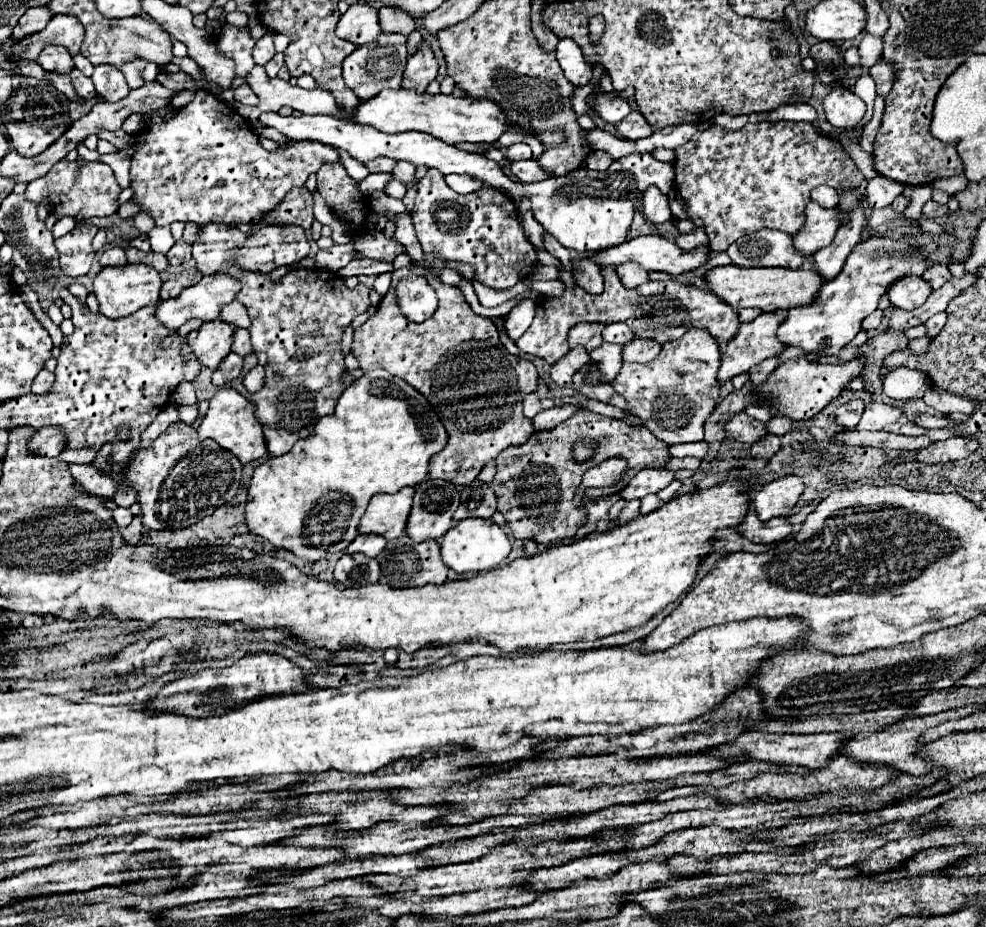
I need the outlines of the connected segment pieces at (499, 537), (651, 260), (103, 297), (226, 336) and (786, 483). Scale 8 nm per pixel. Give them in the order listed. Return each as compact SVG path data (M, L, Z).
M461 519L461 521L457 521L457 525L443 535L439 547L441 547L443 563L457 573L489 571L495 565L499 565L511 551L511 543L509 543L507 535L491 519Z
M645 235L645 237L635 237L635 239L625 241L621 245L597 251L597 253L591 255L591 259L595 263L599 263L601 267L619 267L621 263L633 261L633 263L639 263L645 271L665 271L669 275L683 275L687 271L693 271L693 269L701 267L707 261L707 255L709 255L707 249L697 249L693 253L683 253L675 243L667 241L661 235Z
M127 263L123 267L103 267L93 279L93 293L99 301L101 313L111 317L111 319L127 317L127 315L139 311L141 307L159 303L159 299L161 299L159 289L161 289L161 279L159 279L157 269L151 265Z
M221 319L205 321L199 329L187 335L187 343L203 367L217 369L217 365L231 351L233 331L235 331L235 325L223 323Z
M783 475L765 483L753 497L753 505L759 519L767 521L771 517L789 515L803 489L803 477L799 475Z

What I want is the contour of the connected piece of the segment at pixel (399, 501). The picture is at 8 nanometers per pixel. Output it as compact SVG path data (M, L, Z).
M403 487L397 493L381 493L371 497L369 507L365 515L359 521L359 533L377 533L385 539L397 539L407 533L407 517L411 513L411 503L413 503L413 493L415 487Z

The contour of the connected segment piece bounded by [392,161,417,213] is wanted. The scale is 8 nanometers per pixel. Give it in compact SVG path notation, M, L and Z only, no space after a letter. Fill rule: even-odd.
M398 161L395 169L392 171L393 177L400 180L407 188L402 202L406 207L406 212L409 213L413 211L417 194L416 180L414 178L415 171L416 166L407 161Z

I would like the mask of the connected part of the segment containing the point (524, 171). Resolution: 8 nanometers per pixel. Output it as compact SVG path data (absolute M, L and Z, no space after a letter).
M529 159L529 161L511 161L509 163L509 171L513 177L517 177L523 183L533 183L533 181L541 181L551 177L549 173L543 173L543 169L539 169L539 165Z

